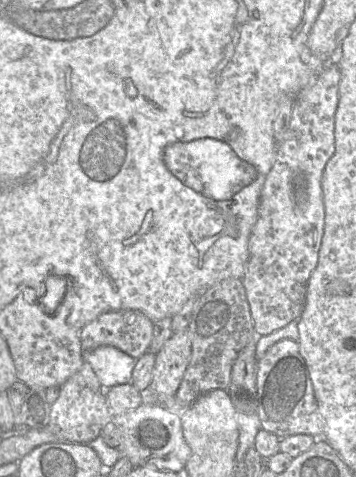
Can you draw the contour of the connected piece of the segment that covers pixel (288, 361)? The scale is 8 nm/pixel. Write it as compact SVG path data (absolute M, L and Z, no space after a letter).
M282 339L273 344L257 362L258 417L262 429L282 439L307 434L324 438L324 419L319 411L312 380L299 352L299 344Z

